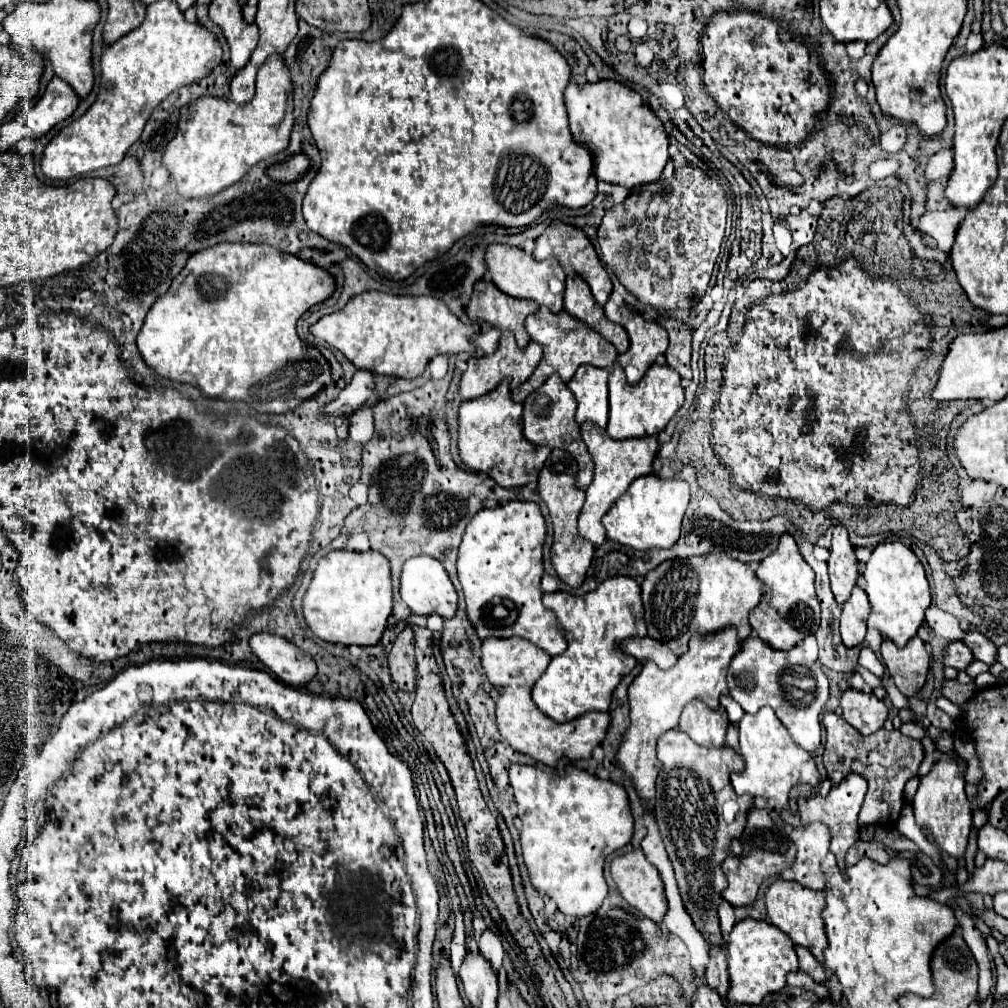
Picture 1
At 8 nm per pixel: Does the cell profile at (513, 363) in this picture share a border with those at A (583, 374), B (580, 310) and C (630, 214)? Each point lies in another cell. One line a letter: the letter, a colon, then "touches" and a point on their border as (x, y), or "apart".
A: apart
B: apart
C: apart

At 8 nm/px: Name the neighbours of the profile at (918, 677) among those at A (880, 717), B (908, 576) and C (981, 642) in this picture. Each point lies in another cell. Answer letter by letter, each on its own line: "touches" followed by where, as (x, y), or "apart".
A: apart
B: touches (897, 644)
C: apart

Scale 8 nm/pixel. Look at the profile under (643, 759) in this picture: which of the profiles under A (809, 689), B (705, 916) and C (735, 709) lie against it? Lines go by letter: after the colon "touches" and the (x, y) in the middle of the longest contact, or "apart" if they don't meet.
A: touches (728, 667)
B: touches (659, 759)
C: touches (719, 698)

